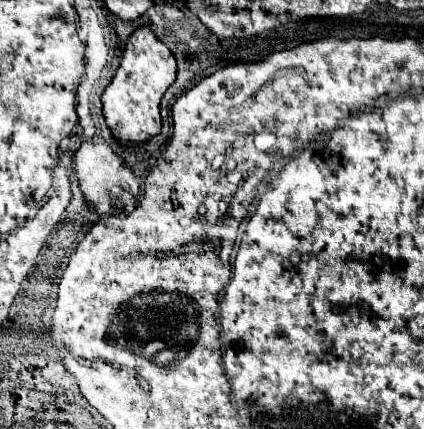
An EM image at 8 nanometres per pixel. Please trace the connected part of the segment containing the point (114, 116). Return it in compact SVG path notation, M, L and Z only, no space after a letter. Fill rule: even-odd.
M149 25L135 29L125 45L121 65L103 91L103 113L115 139L123 145L145 143L149 137L161 131L159 103L169 85L175 81L177 61L173 53L155 37Z

